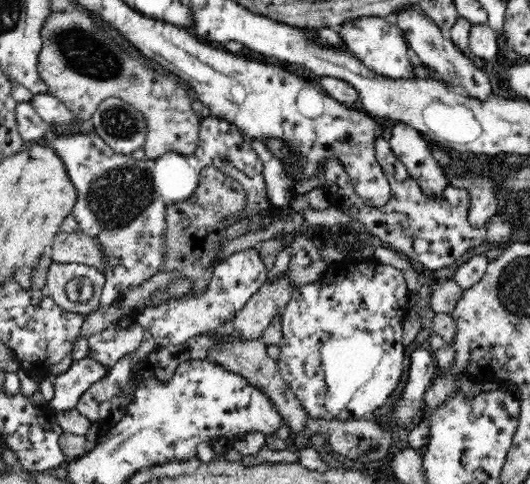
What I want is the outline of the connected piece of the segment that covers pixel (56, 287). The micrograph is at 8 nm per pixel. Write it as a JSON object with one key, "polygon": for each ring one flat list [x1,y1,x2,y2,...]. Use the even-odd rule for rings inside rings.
{"polygon":[[54,262,48,271,46,285,50,297,60,306,60,309,72,313,90,314,100,308,100,295,102,289,104,289,104,283,106,283,104,276,98,269,88,265],[74,277,79,277,79,279,88,277,93,283,93,295,87,303,68,300,68,293,64,290,66,289,66,283]]}

